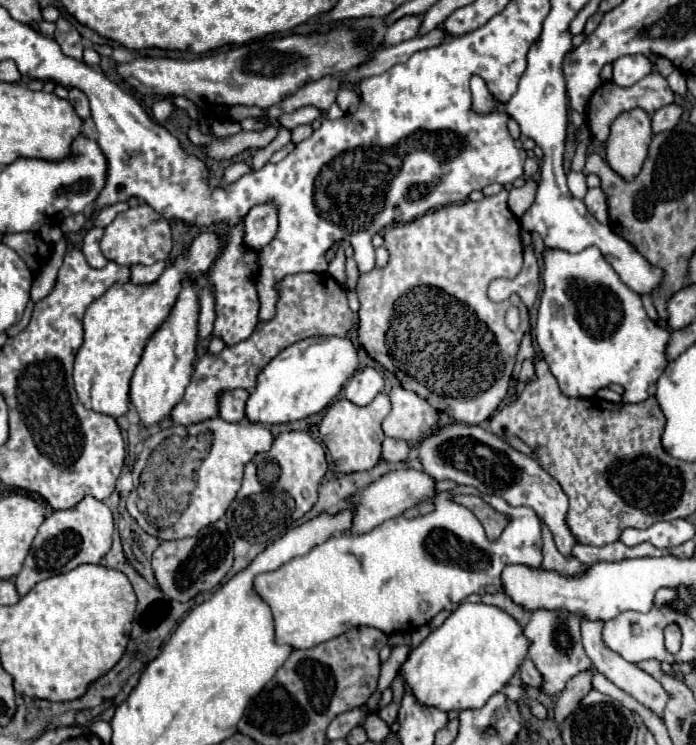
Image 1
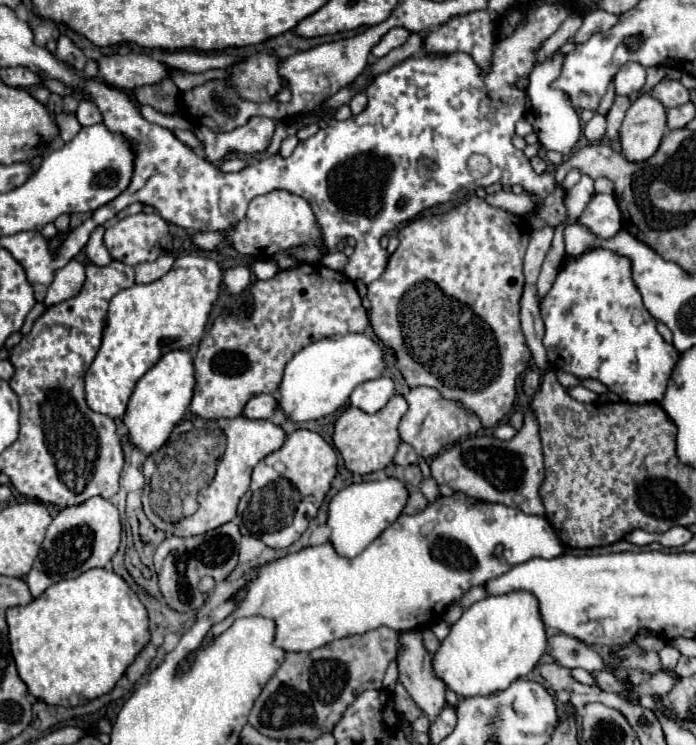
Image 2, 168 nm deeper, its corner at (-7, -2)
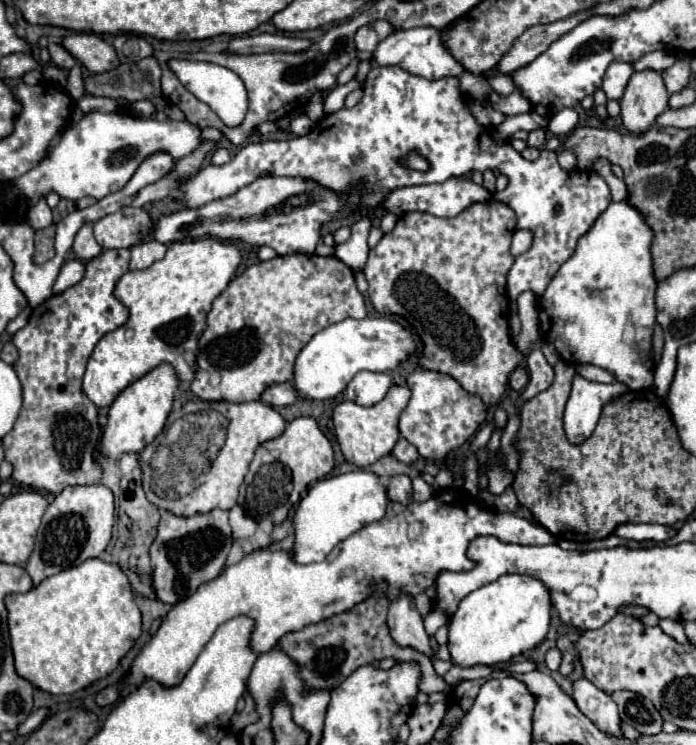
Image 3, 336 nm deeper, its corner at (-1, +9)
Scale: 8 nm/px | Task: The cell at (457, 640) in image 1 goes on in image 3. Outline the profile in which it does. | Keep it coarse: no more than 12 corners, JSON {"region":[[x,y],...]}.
{"region":[[501,575],[449,619],[461,667],[509,661],[549,631],[551,595]]}

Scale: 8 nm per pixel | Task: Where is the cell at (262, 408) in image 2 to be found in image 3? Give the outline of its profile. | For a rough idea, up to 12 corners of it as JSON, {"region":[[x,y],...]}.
{"region":[[291,383],[265,389],[261,399],[273,407],[285,407],[297,401]]}

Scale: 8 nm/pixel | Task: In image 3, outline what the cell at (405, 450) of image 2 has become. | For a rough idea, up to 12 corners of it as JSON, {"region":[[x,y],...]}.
{"region":[[403,437],[397,441],[391,455],[401,463],[415,463],[417,449]]}

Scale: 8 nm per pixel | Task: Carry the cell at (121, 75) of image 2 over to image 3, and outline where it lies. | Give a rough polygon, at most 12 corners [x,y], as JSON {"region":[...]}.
{"region":[[95,33],[63,37],[65,49],[91,73],[119,65]]}

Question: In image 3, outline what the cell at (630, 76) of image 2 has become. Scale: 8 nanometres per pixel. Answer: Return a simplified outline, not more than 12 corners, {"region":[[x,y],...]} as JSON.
{"region":[[623,61],[611,63],[601,89],[607,99],[623,97],[633,67]]}

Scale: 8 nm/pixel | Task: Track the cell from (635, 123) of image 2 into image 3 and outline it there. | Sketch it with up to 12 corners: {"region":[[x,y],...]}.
{"region":[[635,71],[621,119],[643,133],[669,107],[659,71]]}

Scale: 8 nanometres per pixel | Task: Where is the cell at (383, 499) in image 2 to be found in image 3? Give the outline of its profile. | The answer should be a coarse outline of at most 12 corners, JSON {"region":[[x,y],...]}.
{"region":[[375,473],[317,481],[293,515],[287,551],[323,561],[385,515]]}

